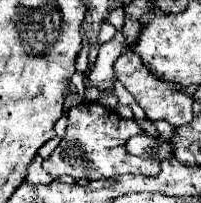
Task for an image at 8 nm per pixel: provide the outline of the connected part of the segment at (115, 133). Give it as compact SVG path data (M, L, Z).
M81 103L69 111L67 131L61 137L57 149L51 153L51 157L43 161L43 167L53 177L69 175L73 179L89 179L89 181L119 177L125 173L155 177L161 171L157 159L141 159L125 149L125 143L139 133L145 131L139 127L137 121L121 119L113 109L103 107L99 103Z

